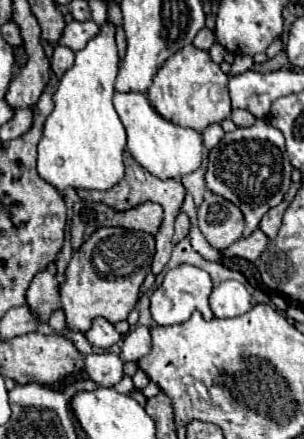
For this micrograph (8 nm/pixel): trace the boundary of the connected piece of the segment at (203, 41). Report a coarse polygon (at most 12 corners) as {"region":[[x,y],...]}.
{"region":[[202,28],[192,42],[200,50],[210,50],[214,34]]}

